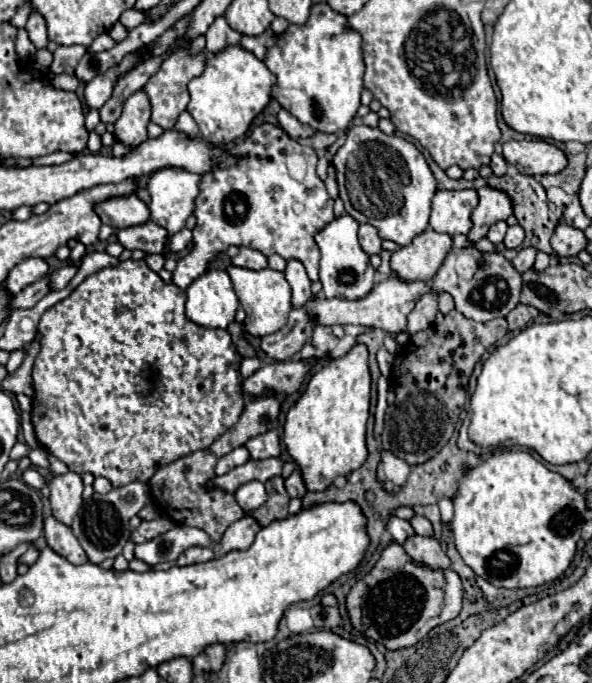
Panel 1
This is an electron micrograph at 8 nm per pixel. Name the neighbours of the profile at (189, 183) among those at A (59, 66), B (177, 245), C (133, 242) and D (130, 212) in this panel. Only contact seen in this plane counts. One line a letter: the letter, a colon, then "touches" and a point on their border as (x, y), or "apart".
A: apart
B: touches (177, 231)
C: touches (160, 226)
D: touches (149, 211)

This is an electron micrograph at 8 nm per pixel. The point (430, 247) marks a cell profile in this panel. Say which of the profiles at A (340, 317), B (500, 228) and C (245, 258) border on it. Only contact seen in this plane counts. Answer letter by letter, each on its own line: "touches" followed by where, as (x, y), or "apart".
A: touches (410, 281)
B: apart
C: apart

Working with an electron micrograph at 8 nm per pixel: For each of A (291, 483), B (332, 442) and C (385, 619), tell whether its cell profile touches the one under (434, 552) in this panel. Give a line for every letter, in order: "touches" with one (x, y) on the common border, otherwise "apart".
A: apart
B: apart
C: touches (417, 561)

